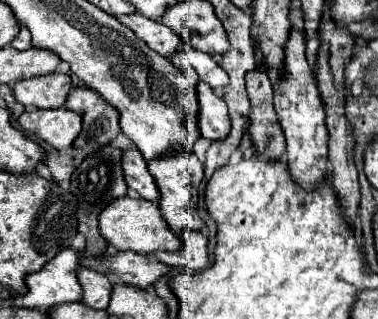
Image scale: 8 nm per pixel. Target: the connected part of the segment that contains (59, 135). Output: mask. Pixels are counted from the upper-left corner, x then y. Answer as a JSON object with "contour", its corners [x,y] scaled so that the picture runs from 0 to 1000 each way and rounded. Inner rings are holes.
{"contour":[[[95,342],[53,361],[48,386],[74,417],[90,417],[111,442],[148,467],[180,467],[217,404],[217,367],[185,342]]]}

